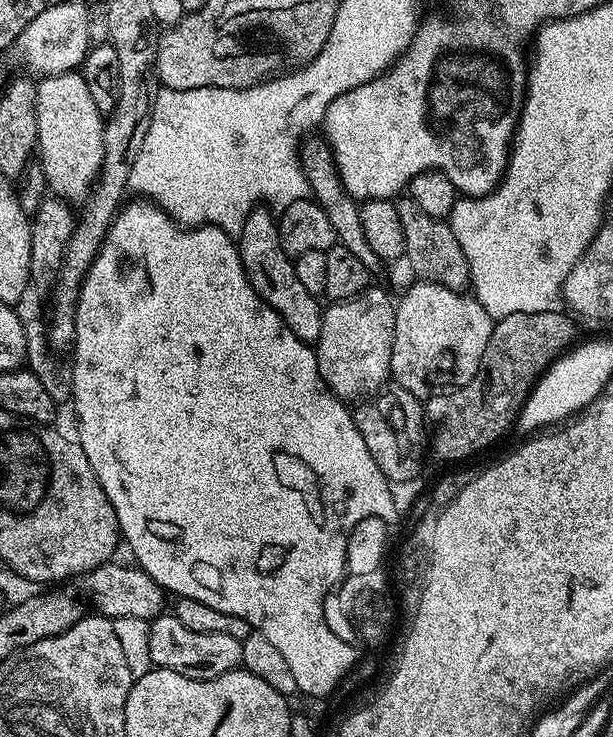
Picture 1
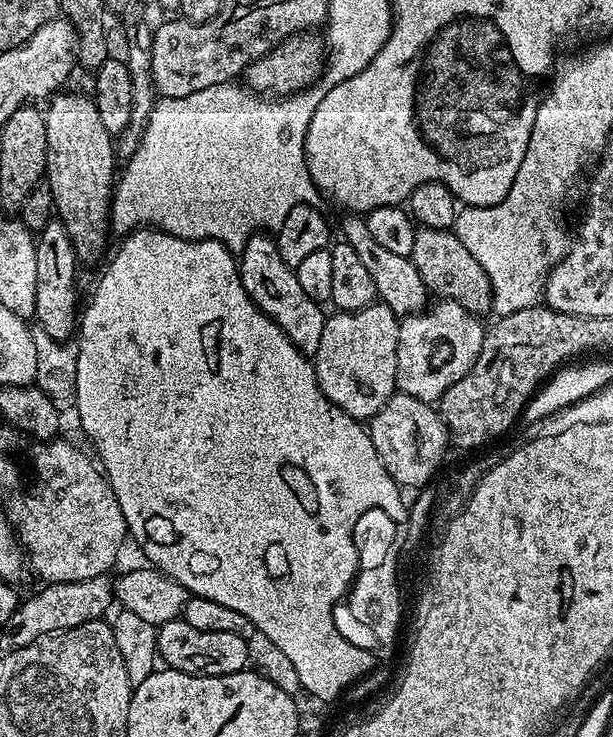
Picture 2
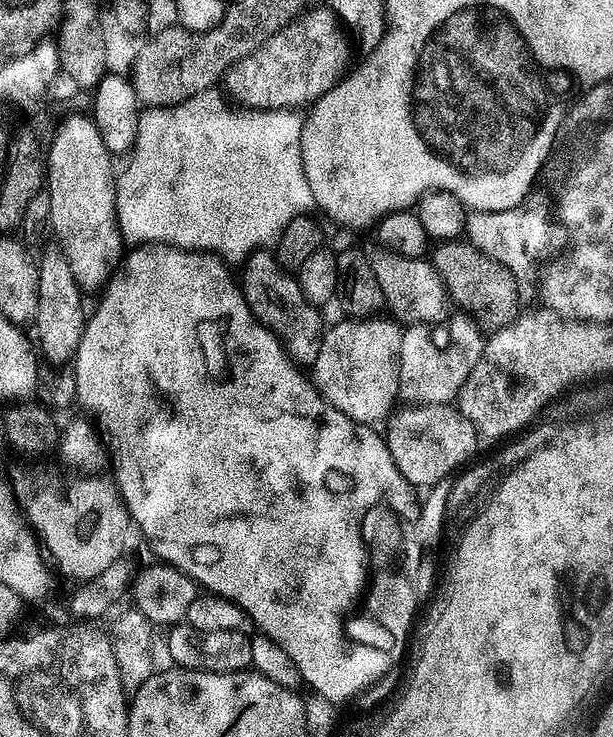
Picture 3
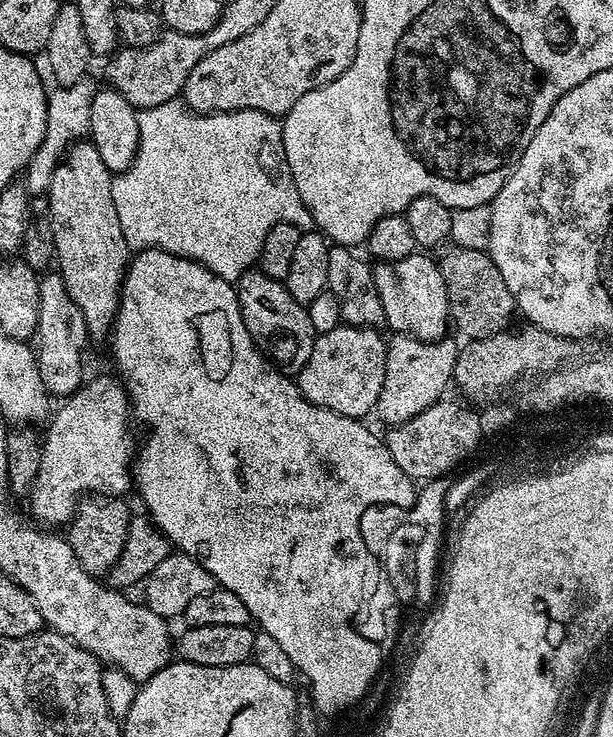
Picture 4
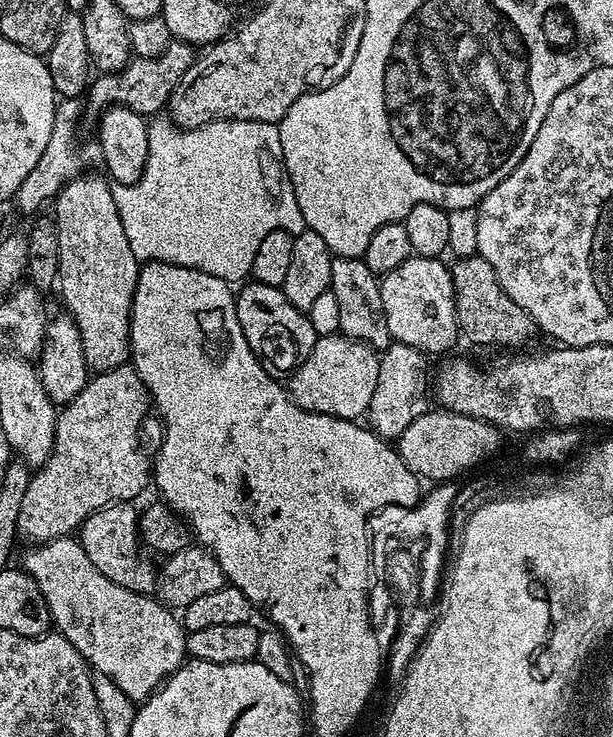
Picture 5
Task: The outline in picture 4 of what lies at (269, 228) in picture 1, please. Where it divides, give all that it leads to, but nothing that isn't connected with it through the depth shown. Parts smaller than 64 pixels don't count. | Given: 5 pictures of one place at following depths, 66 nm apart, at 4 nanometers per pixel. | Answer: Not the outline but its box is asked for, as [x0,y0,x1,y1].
[234,270,318,373]

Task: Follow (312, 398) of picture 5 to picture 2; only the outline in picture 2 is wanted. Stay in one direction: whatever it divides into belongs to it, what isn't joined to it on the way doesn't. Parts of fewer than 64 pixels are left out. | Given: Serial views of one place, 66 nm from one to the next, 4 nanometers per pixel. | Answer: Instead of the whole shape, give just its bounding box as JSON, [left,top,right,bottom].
[314,302,401,422]

